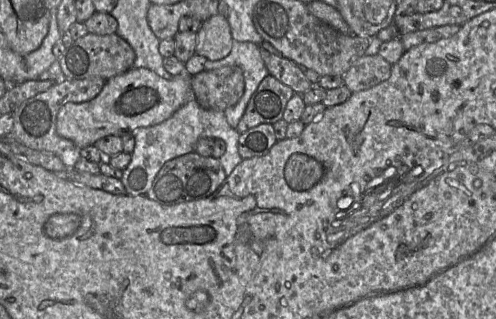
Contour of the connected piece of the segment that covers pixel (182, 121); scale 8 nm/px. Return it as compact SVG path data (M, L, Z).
M195 98L189 99L163 122L137 128L131 133L135 139L135 147L131 153L131 161L123 170L121 178L128 195L145 195L161 167L173 158L194 151L195 144L200 138L220 138L225 142L226 150L219 161L226 176L242 161L238 152L240 133L228 124L223 111L205 109Z

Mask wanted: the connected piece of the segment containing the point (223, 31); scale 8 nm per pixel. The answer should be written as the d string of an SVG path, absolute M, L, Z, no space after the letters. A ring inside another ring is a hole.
M216 14L203 21L196 32L195 53L207 60L216 61L226 57L233 44L233 38L227 18Z

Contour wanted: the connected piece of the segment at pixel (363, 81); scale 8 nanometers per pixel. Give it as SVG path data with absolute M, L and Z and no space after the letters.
M378 54L363 55L343 75L344 84L352 93L372 88L389 78L391 68Z

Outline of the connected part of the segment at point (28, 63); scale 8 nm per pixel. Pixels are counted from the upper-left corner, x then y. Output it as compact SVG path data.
M58 9L50 12L49 30L41 46L24 56L27 80L39 80L41 74L48 70L56 60L53 47L62 36L57 23L57 11Z

